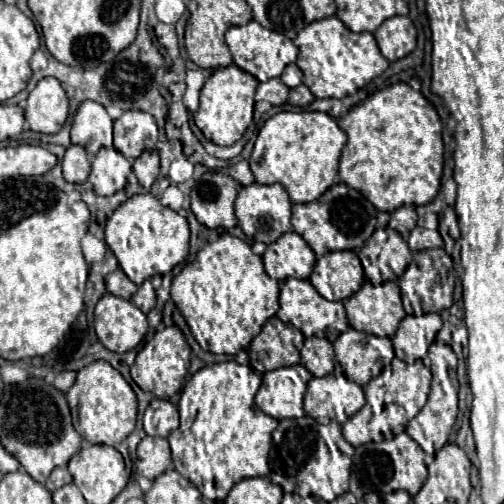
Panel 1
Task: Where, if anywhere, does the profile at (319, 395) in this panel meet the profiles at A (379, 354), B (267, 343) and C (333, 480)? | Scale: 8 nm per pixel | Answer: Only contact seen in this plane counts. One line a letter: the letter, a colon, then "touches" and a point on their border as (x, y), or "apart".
A: touches (345, 375)
B: apart
C: touches (323, 423)

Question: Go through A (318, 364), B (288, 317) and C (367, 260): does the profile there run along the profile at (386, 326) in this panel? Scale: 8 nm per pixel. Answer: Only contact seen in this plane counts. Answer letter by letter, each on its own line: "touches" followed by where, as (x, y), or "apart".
A: apart
B: touches (346, 313)
C: touches (380, 283)

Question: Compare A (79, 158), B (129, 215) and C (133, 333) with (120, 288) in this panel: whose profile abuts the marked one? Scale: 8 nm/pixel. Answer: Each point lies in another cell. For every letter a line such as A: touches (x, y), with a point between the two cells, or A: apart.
A: apart
B: touches (127, 276)
C: touches (118, 296)

